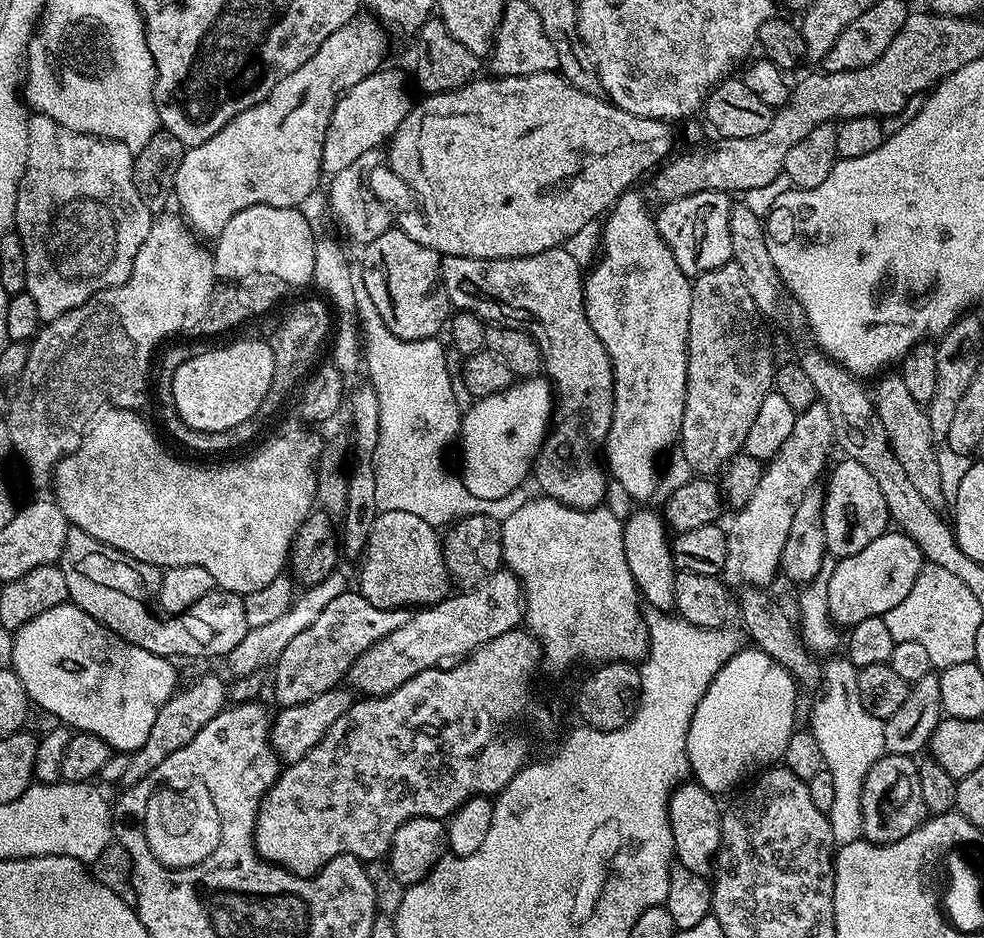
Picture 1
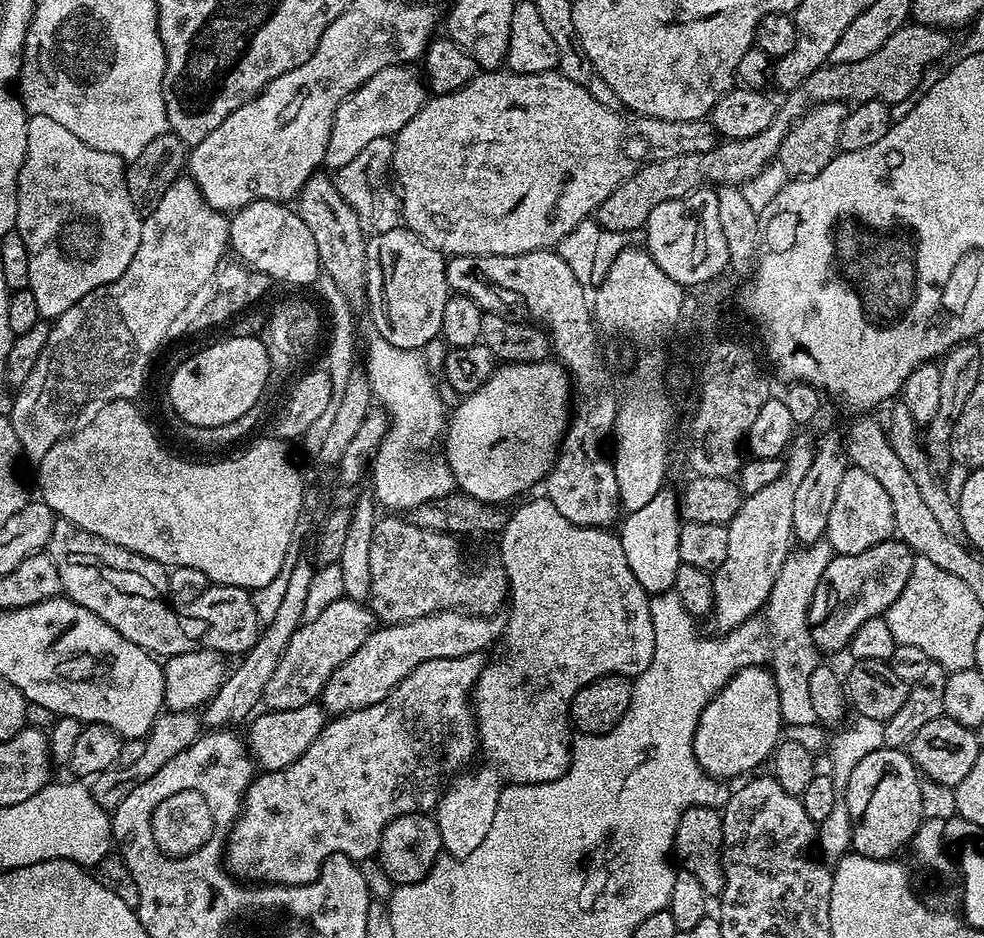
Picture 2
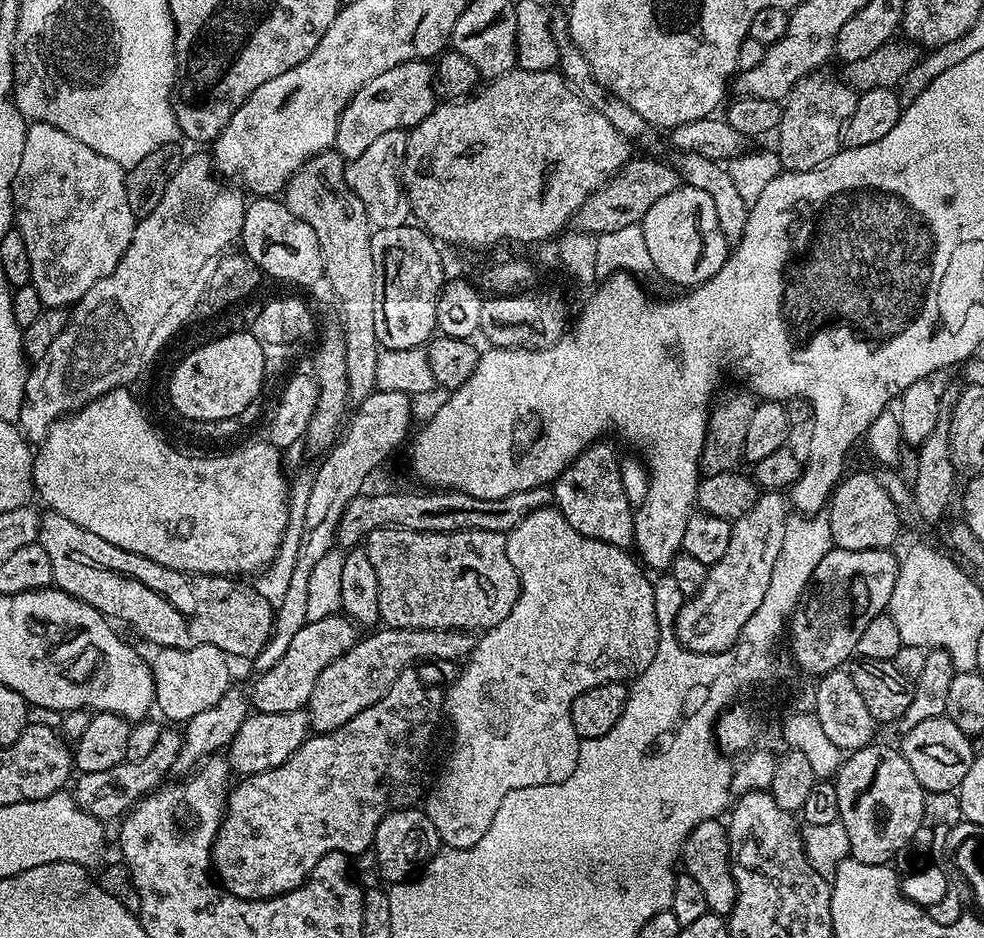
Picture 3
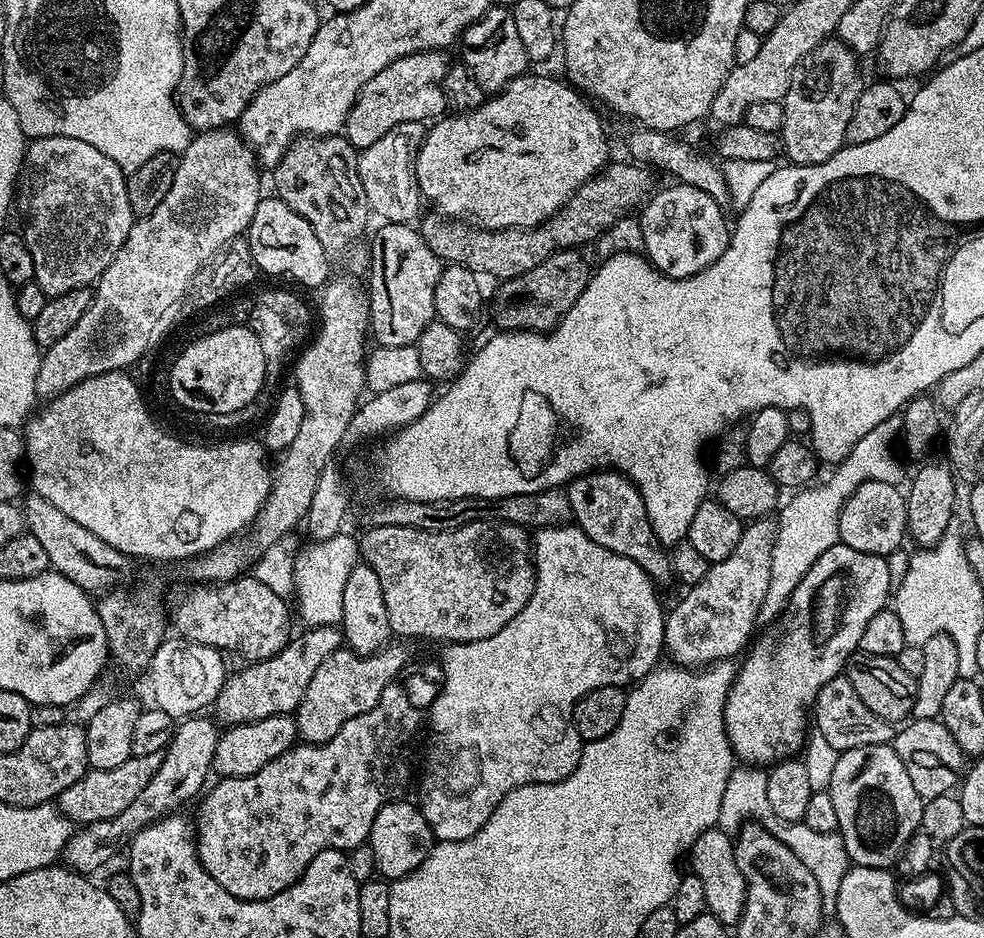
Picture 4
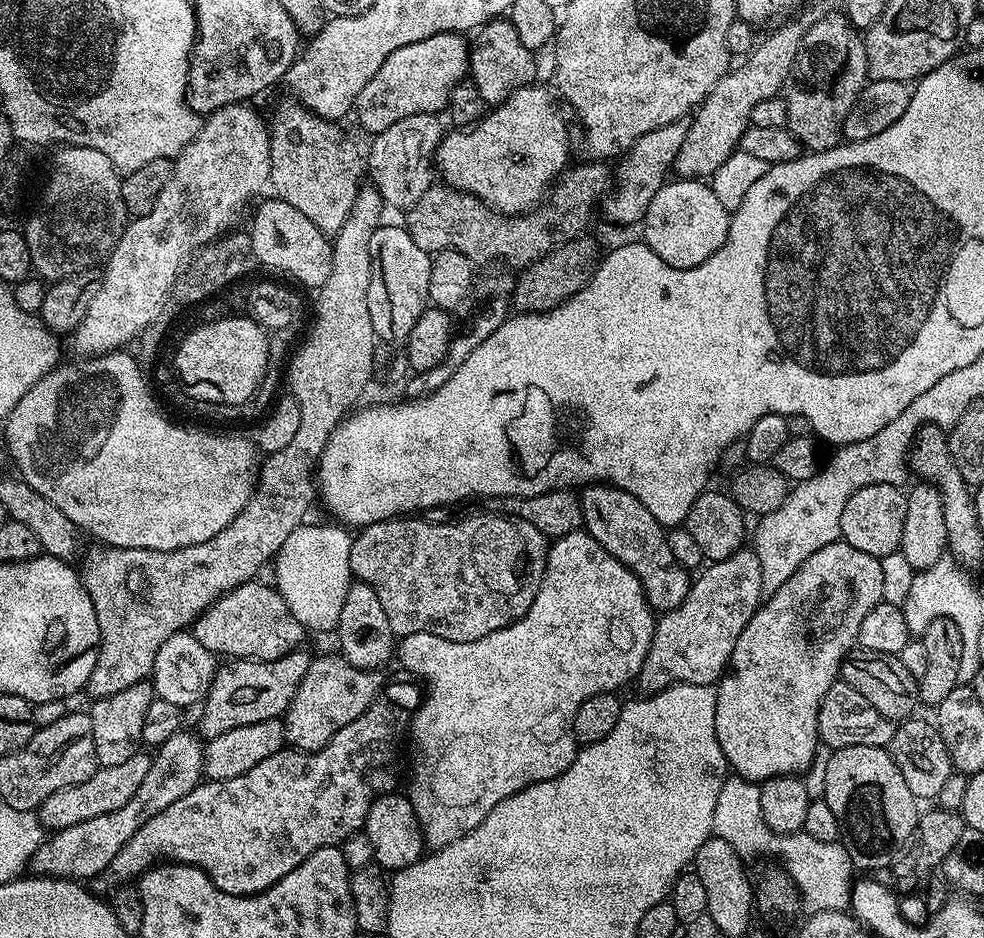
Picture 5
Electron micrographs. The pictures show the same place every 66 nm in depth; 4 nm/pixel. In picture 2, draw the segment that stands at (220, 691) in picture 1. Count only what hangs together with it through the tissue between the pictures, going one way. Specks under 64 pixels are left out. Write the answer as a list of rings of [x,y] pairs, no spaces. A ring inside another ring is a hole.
[[[161,711],[144,740],[144,749],[138,759],[125,768],[119,766],[110,768],[91,781],[90,787],[94,802],[98,802],[98,806],[109,810],[117,808],[122,798],[126,798],[126,794],[134,790],[134,786],[146,782],[146,778],[154,778],[154,774],[158,774],[158,770],[162,770],[162,766],[166,766],[170,758],[178,758],[178,754],[182,754],[182,750],[190,747],[200,735],[202,735],[202,720],[195,711]]]

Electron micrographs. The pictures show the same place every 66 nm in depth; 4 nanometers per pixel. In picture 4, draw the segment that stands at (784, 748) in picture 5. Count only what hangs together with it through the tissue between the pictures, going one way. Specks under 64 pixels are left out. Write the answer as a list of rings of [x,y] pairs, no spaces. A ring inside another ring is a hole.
[[[839,543],[830,546],[830,550],[806,570],[806,578],[794,586],[794,594],[790,594],[784,611],[763,629],[764,637],[760,641],[757,639],[739,661],[736,677],[728,691],[724,729],[737,761],[748,766],[771,766],[777,760],[786,760],[799,753],[796,751],[804,744],[804,731],[810,728],[810,713],[818,698],[818,690],[822,690],[830,678],[845,671],[848,659],[859,649],[866,622],[889,603],[894,576],[892,580],[892,568],[888,563],[883,556],[866,554]]]

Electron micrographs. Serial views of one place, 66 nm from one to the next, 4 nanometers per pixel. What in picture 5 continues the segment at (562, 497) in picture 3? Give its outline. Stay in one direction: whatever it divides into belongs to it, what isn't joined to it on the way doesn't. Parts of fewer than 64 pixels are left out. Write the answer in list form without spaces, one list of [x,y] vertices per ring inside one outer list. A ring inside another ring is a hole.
[[[601,483],[587,485],[579,493],[579,498],[584,515],[584,528],[610,555],[618,558],[618,562],[622,562],[622,566],[626,566],[636,575],[642,590],[646,594],[648,605],[660,614],[668,612],[672,608],[677,608],[688,593],[690,572],[689,569],[680,565],[678,558],[674,558],[674,554],[670,550],[668,532],[664,525],[659,524],[654,518],[654,514],[650,514],[647,504],[638,502],[638,498],[634,498],[634,494],[630,494],[626,490],[616,488],[612,484]]]

